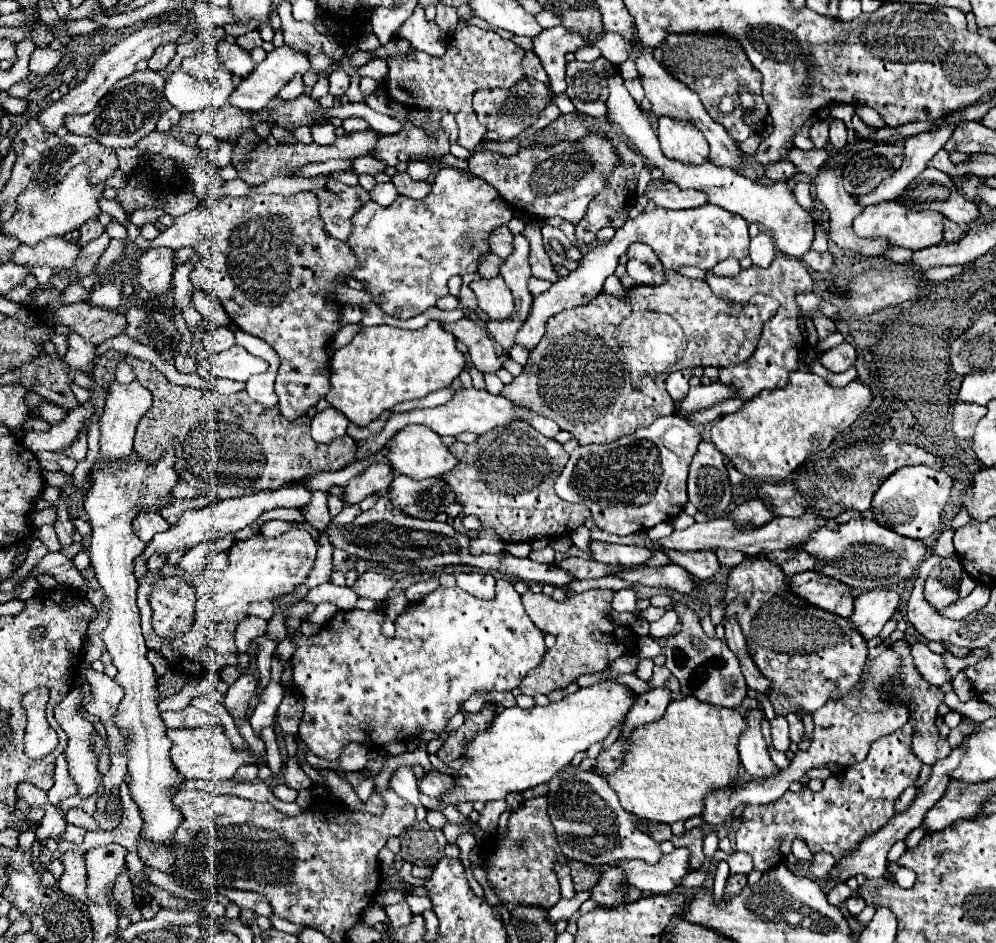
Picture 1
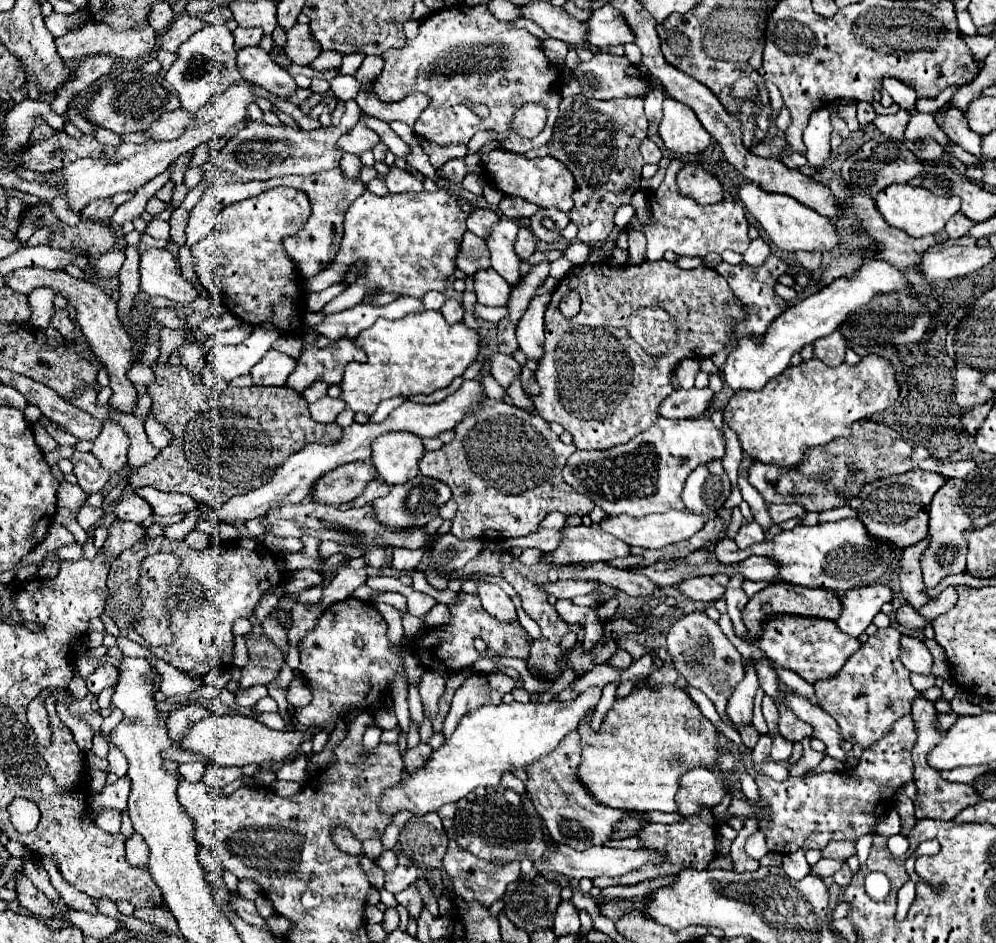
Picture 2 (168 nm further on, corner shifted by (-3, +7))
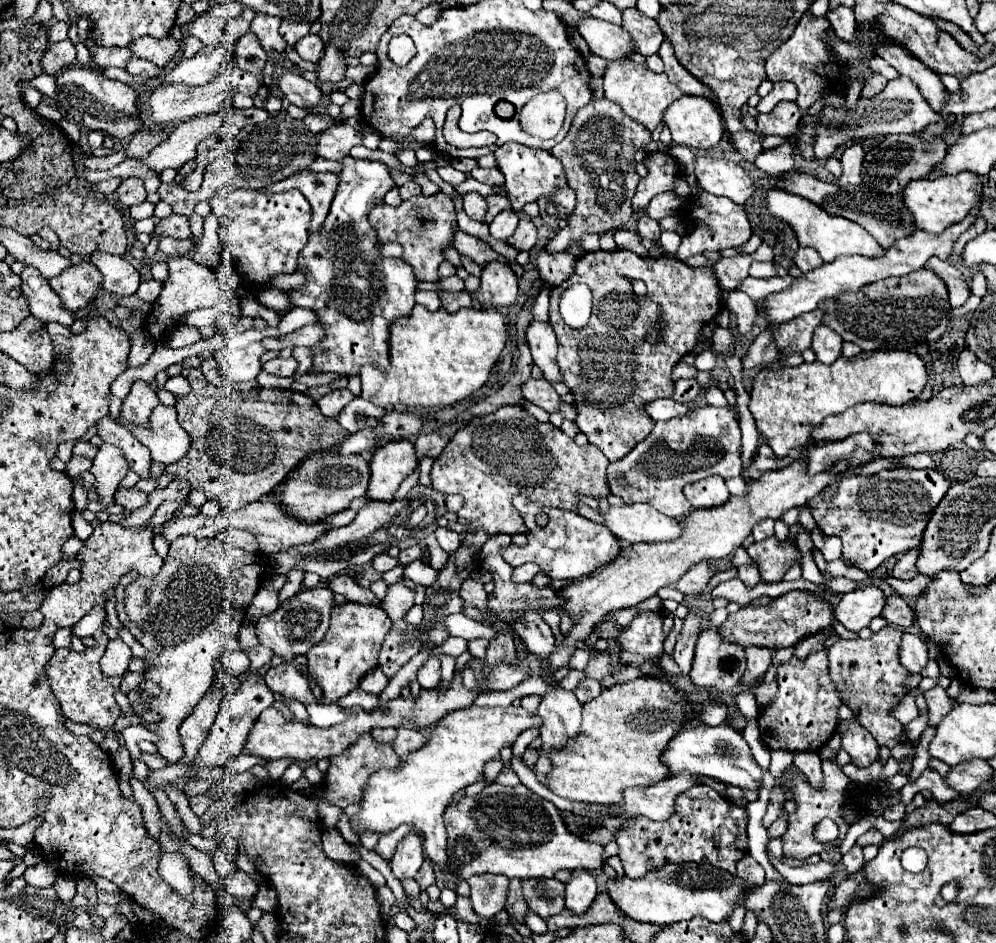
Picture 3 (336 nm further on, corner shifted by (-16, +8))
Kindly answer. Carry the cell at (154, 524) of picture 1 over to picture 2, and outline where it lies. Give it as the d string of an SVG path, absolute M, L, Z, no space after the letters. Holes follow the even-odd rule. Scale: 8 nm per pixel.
M135 493L125 495L113 509L117 519L121 521L133 521L133 523L151 523L151 507Z

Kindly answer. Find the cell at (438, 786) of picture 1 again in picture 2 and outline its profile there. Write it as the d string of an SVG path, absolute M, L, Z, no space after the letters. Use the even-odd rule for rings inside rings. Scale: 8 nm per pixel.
M419 743L417 747L405 749L405 751L401 753L403 763L405 763L405 769L407 769L407 771L415 771L423 761L427 761L429 753L431 753L431 747L429 747L427 743Z

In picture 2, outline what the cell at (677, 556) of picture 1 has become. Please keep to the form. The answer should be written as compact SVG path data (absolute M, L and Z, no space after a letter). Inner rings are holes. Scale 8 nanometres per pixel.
M841 519L835 523L819 523L819 525L799 525L793 531L781 531L773 539L765 539L751 547L737 549L731 539L725 539L717 545L715 555L721 563L739 563L751 555L763 555L775 561L779 569L779 579L803 585L803 587L825 587L829 591L845 591L853 587L873 585L877 583L889 563L897 561L899 551L891 551L889 547L875 541L857 519Z

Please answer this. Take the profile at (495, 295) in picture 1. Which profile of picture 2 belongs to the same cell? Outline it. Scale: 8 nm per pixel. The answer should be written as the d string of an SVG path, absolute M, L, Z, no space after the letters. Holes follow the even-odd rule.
M485 269L473 275L475 281L475 295L477 303L487 305L487 307L503 307L509 301L511 295L511 285L495 273L495 269Z

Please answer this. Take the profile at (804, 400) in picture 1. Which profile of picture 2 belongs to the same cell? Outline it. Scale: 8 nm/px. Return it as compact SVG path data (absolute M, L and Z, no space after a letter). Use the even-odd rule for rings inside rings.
M881 355L861 357L857 365L827 367L819 359L787 367L761 391L737 391L725 407L725 423L739 435L743 453L779 467L795 467L809 447L827 445L851 433L851 425L891 407L899 397L891 361Z

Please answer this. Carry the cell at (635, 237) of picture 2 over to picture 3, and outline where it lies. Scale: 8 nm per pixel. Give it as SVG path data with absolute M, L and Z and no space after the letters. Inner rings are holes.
M642 216L642 218L638 220L638 234L640 234L642 238L648 238L648 240L652 240L652 242L658 242L658 238L660 238L660 226L658 226L656 220L652 220L652 218L648 218L648 216Z

